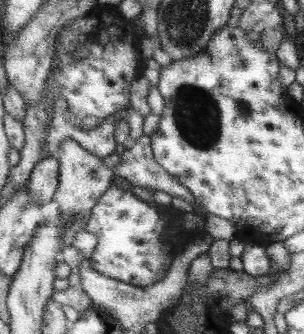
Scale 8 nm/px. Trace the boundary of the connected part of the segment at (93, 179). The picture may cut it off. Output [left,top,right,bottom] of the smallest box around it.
[52,138,114,247]

